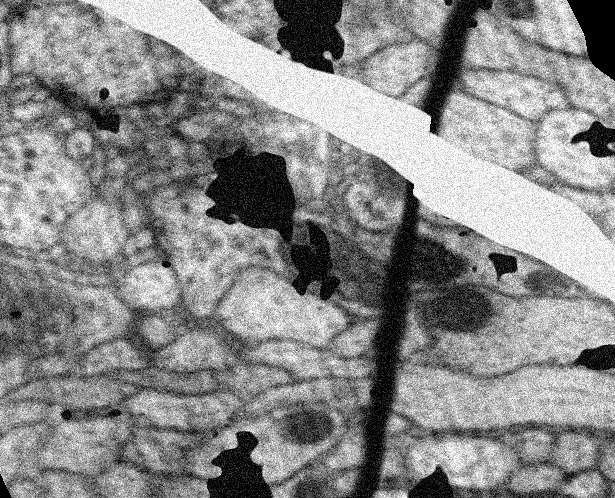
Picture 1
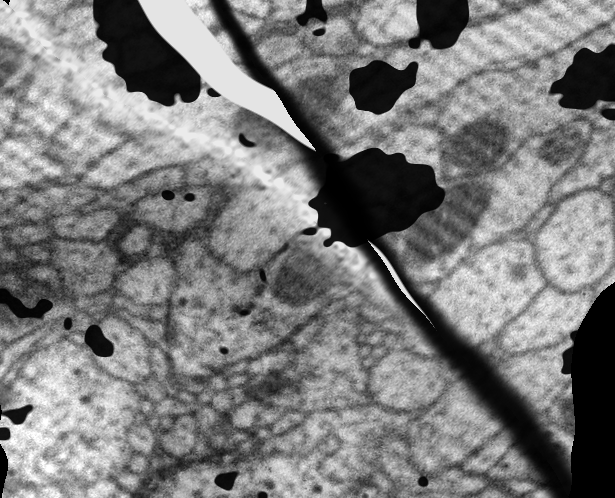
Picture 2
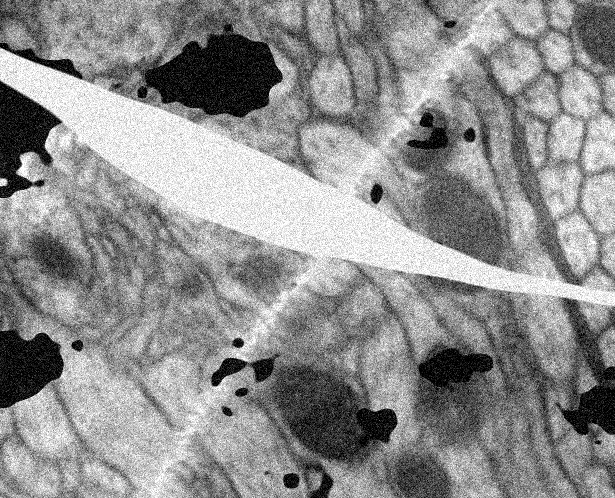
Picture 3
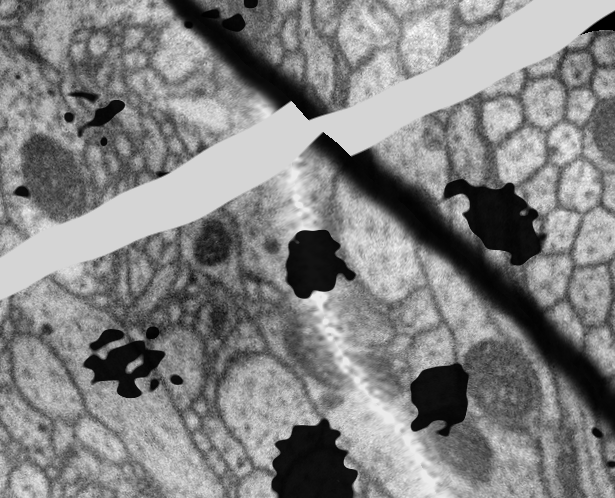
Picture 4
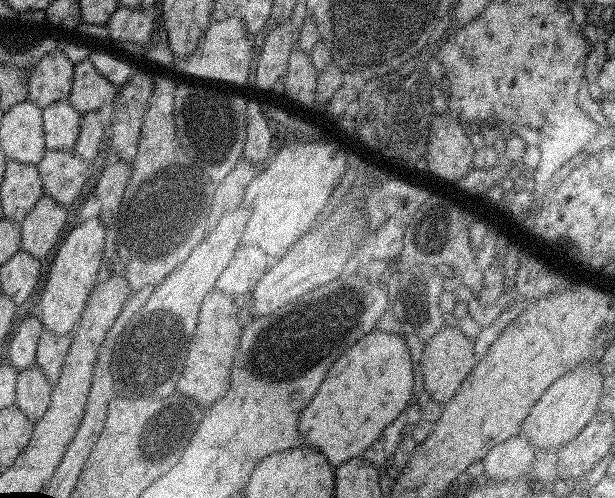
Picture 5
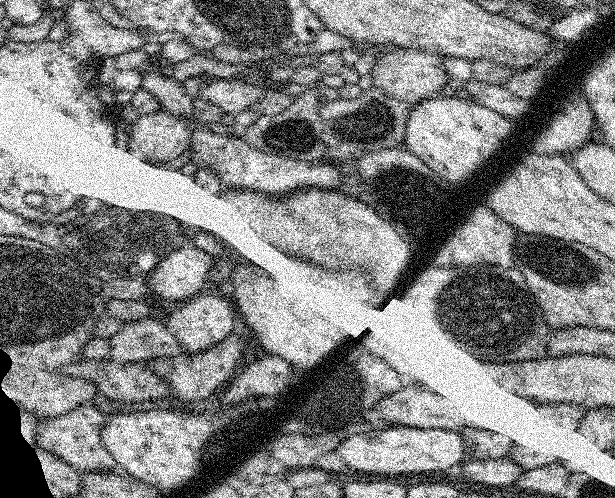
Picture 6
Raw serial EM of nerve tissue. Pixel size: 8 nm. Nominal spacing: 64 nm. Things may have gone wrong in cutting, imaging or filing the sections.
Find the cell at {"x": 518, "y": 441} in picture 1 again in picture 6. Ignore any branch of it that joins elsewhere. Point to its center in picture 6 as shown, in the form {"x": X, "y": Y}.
{"x": 481, "y": 443}

